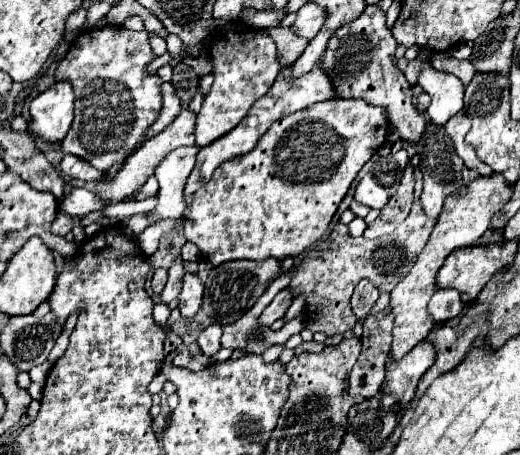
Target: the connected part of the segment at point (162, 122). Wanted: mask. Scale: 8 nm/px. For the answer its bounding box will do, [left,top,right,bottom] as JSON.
[145,82,181,138]

